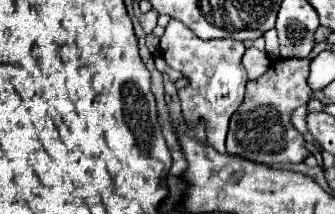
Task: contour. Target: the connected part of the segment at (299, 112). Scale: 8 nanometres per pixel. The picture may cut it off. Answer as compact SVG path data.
M300 106L296 108L296 112L292 114L292 124L294 128L300 132L300 134L308 134L308 128L306 128L306 114L308 114L308 106Z

